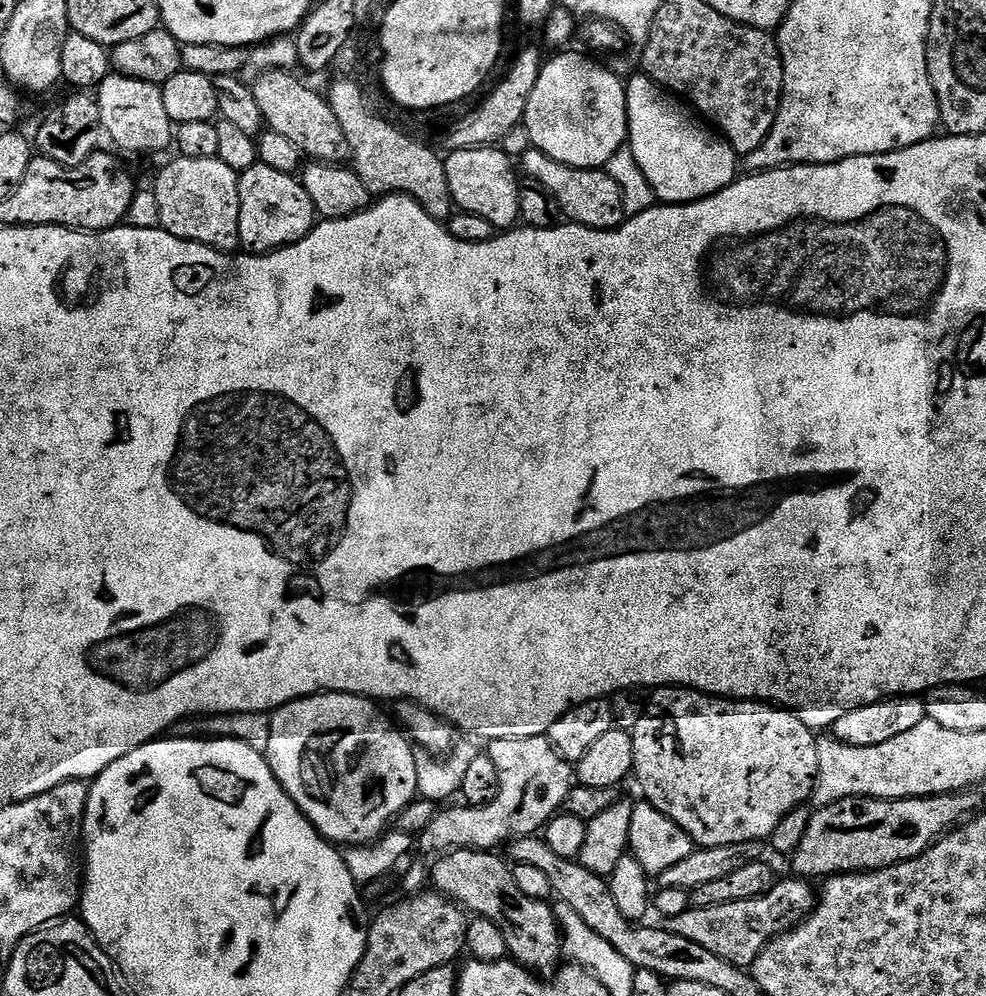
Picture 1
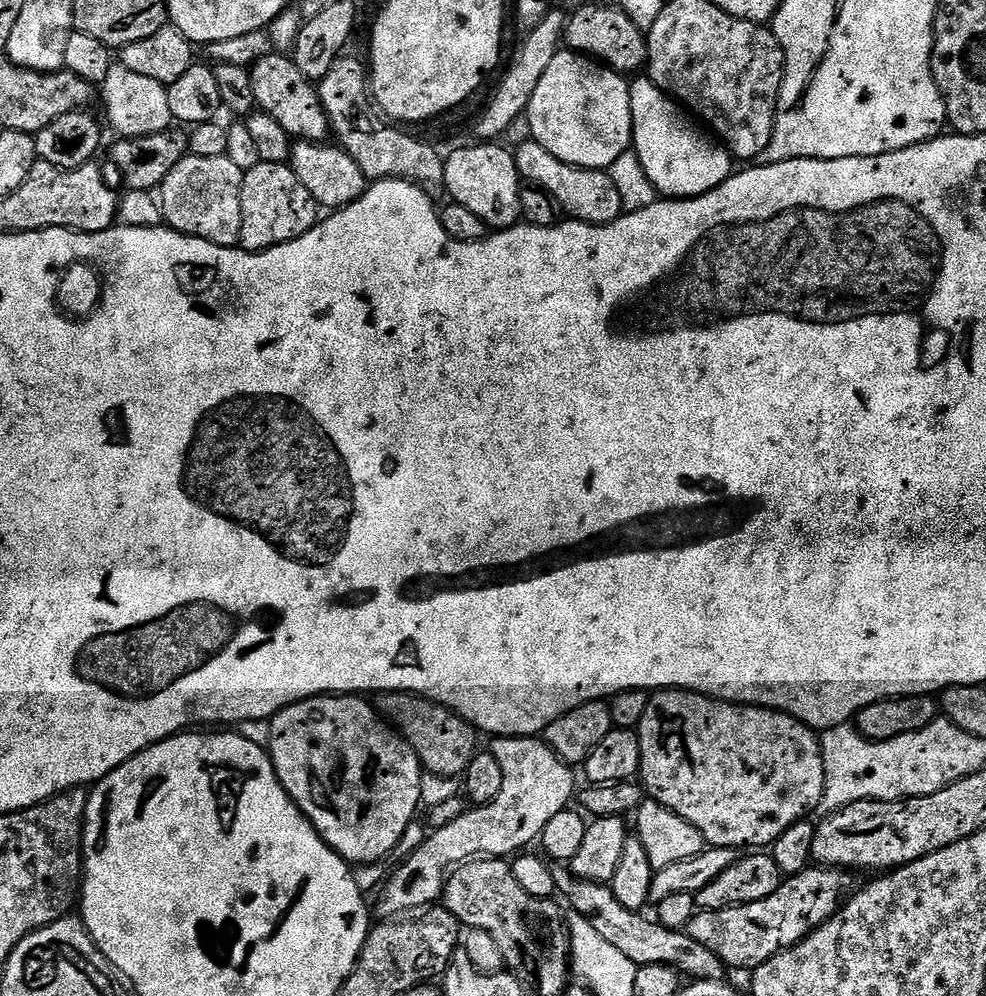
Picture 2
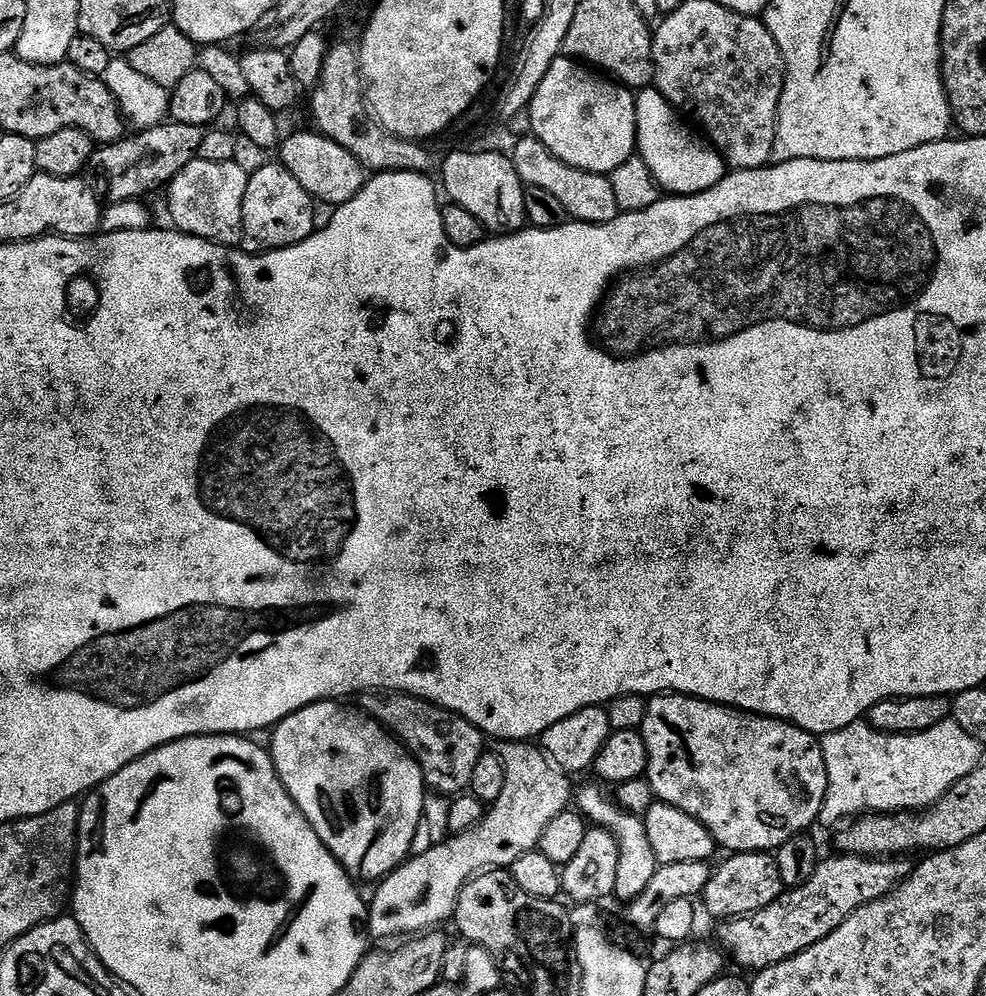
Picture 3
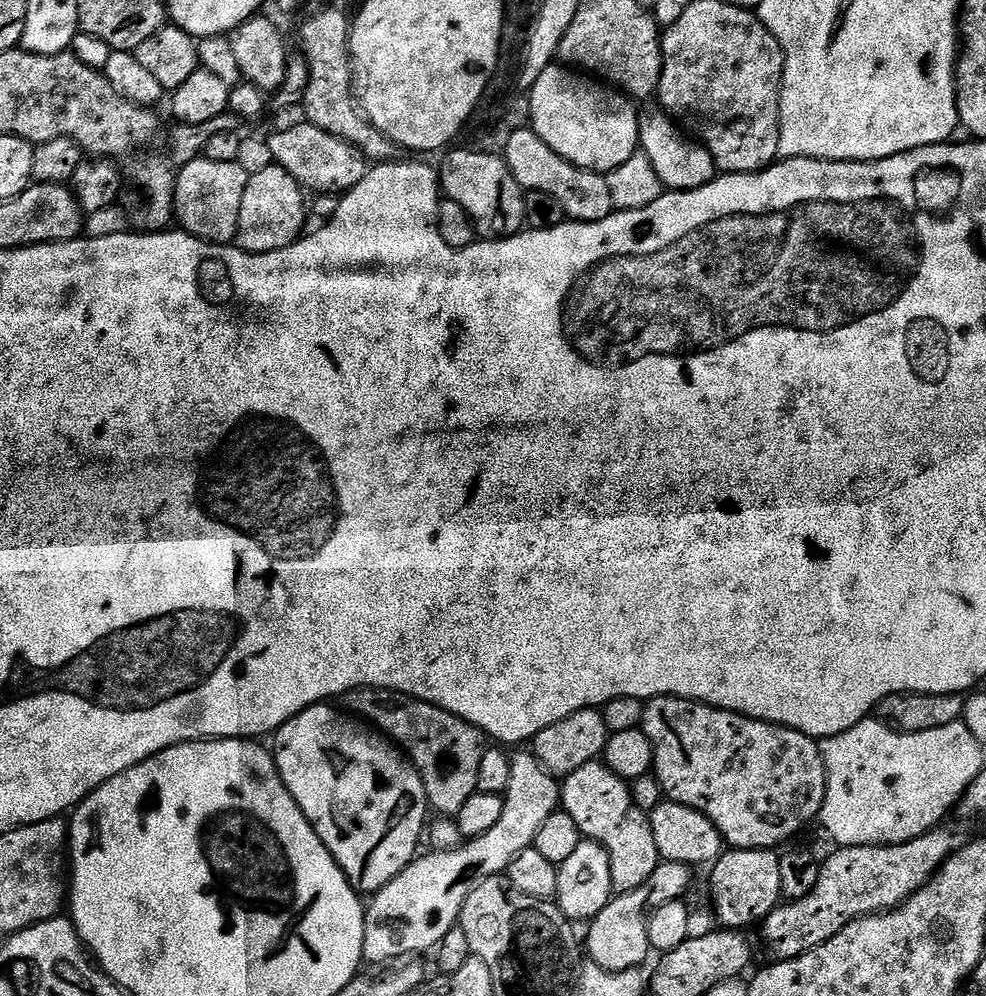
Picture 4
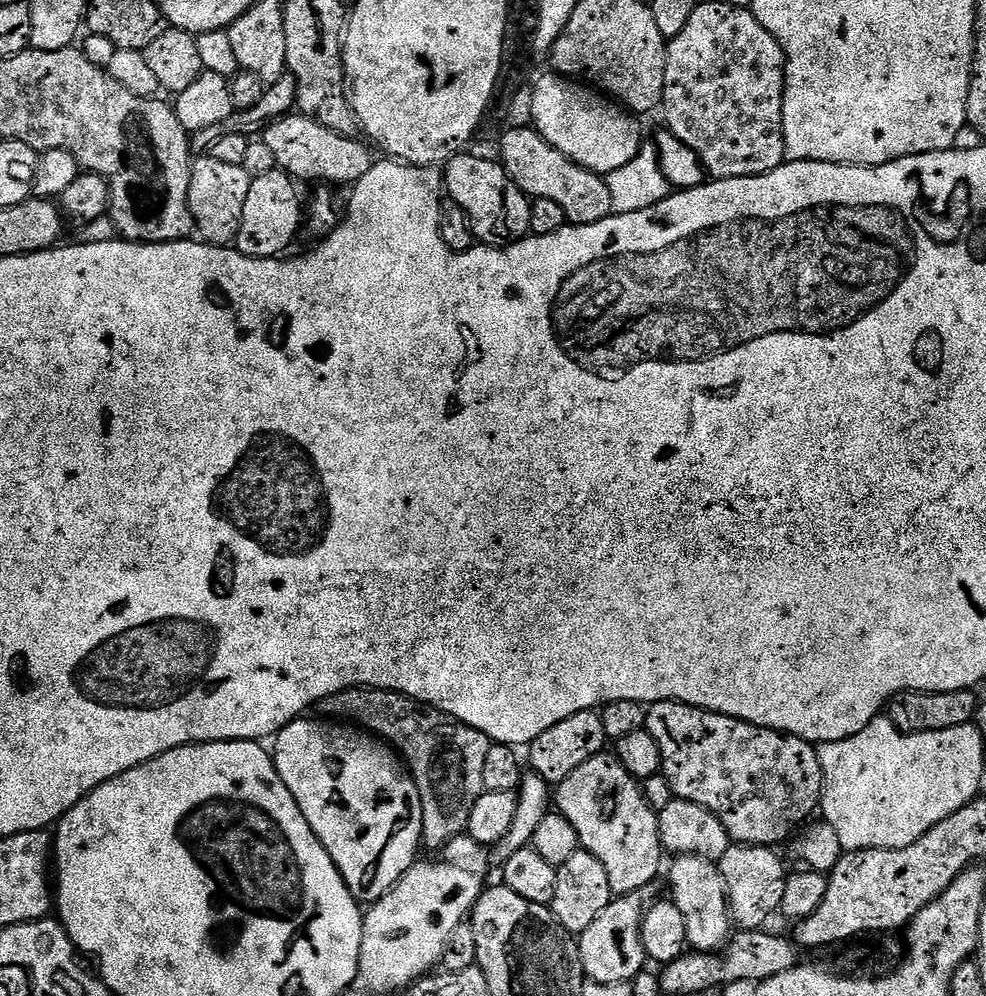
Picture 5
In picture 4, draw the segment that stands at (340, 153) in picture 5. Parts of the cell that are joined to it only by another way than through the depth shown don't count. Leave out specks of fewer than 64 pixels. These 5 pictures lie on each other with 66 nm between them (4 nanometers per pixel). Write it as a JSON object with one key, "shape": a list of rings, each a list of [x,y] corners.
{"shape":[[[299,122],[293,128],[284,128],[273,136],[267,137],[270,154],[279,168],[292,175],[301,188],[312,192],[348,192],[370,171],[369,161],[345,140],[334,138],[334,134],[326,134],[326,130],[318,130],[318,126],[307,122]]]}

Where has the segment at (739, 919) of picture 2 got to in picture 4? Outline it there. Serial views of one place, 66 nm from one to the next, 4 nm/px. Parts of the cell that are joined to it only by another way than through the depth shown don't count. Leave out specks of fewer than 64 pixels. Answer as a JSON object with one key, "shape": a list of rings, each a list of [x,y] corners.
{"shape":[[[937,826],[905,844],[837,847],[822,860],[818,886],[806,898],[781,903],[763,920],[764,940],[776,955],[773,957],[777,961],[794,960],[834,938],[850,922],[899,908],[935,876],[961,844],[954,833]]]}

